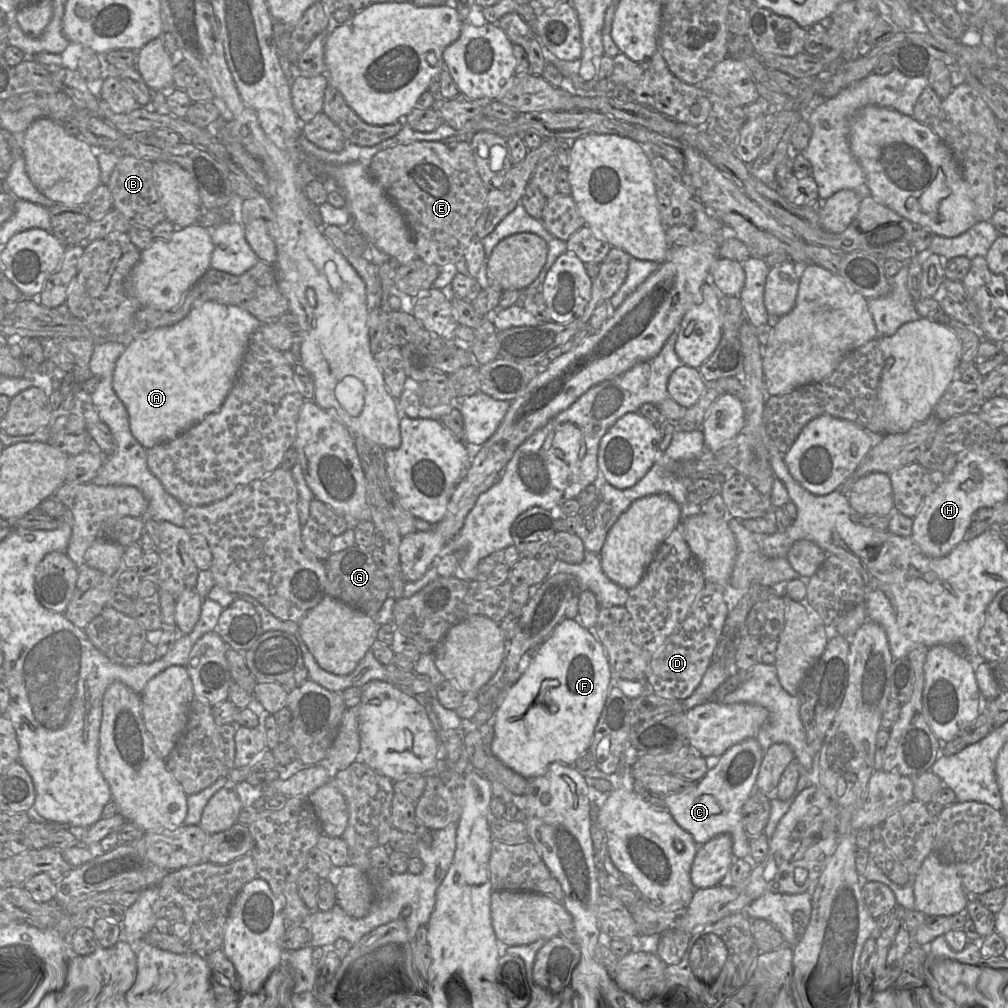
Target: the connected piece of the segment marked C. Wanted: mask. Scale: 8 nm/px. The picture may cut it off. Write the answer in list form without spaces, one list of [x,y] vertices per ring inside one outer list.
[[[747,738],[729,747],[718,763],[692,788],[664,797],[668,811],[676,823],[693,837],[697,845],[702,845],[719,834],[729,834],[732,838],[734,859],[750,860],[750,837],[745,832],[741,809],[754,790],[760,768],[763,749],[756,738]]]

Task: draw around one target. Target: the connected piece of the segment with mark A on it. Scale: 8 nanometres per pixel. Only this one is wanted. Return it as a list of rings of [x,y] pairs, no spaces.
[[[206,301],[180,322],[140,334],[125,348],[116,361],[112,387],[127,411],[132,436],[143,448],[173,440],[220,408],[234,386],[249,339],[261,325],[242,308]]]

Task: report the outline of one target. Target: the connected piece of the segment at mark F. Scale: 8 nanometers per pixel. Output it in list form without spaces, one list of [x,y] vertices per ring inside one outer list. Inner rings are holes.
[[[564,618],[541,644],[521,678],[507,689],[495,715],[490,744],[492,754],[526,779],[543,776],[553,762],[574,766],[577,758],[590,748],[610,688],[611,675],[605,649],[594,631],[579,625],[575,619]]]

